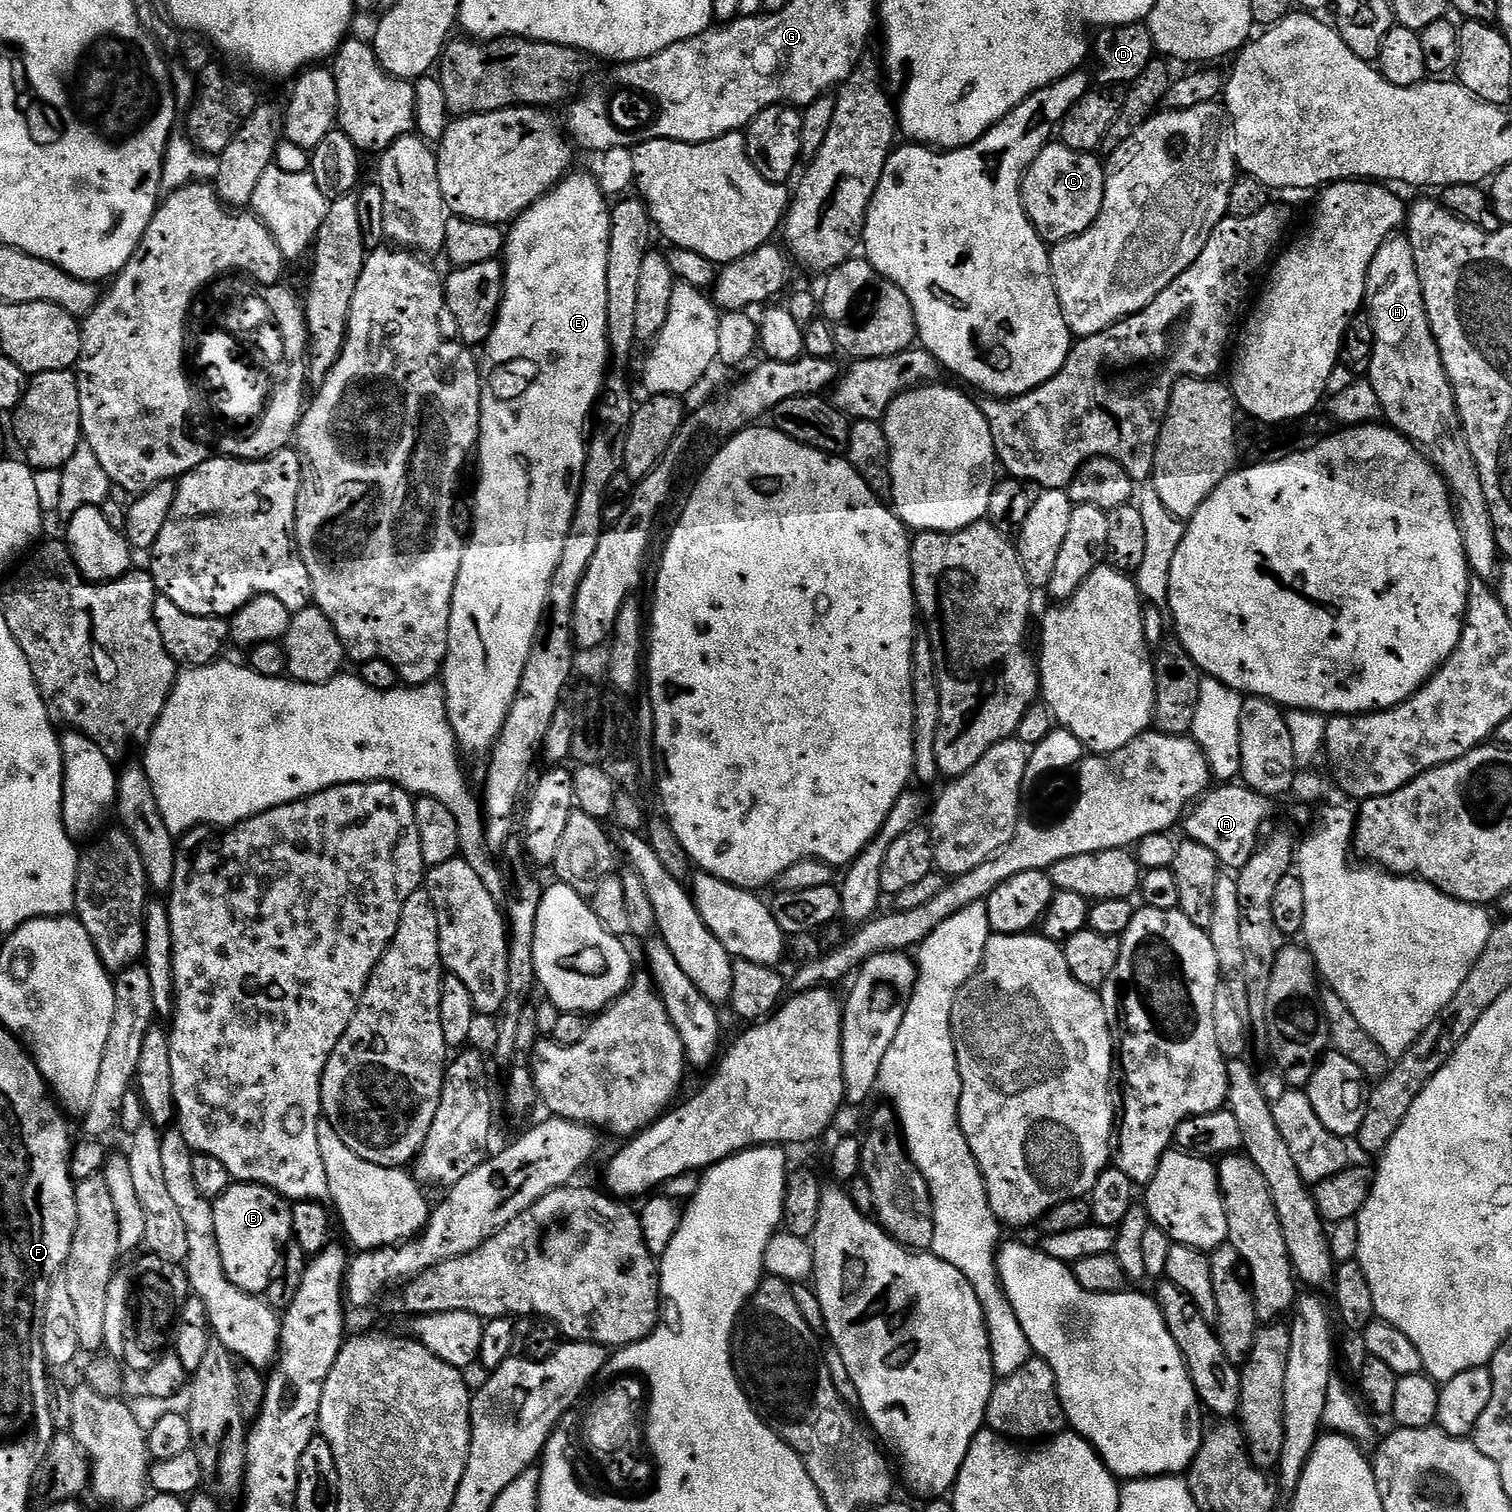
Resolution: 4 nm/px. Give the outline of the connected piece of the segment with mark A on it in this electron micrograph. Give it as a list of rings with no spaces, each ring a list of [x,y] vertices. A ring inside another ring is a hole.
[[[1224,782],[1216,787],[1205,792],[1183,817],[1183,835],[1214,850],[1225,869],[1238,870],[1246,866],[1246,862],[1250,862],[1260,846],[1262,833],[1265,831],[1264,823],[1272,816],[1272,808],[1268,805],[1271,803],[1269,797],[1258,794],[1240,782]]]

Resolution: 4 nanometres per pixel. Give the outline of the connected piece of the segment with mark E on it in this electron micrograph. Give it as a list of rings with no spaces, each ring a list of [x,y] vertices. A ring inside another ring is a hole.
[[[573,171],[564,177],[555,188],[551,188],[547,194],[540,197],[538,202],[534,202],[525,210],[522,215],[517,216],[511,221],[510,227],[506,232],[506,247],[502,253],[502,263],[504,266],[504,300],[500,304],[500,311],[496,314],[496,325],[490,334],[486,347],[483,349],[484,356],[488,361],[482,364],[482,383],[480,385],[480,439],[478,441],[478,456],[480,452],[480,485],[476,488],[476,529],[472,532],[472,541],[467,541],[462,566],[458,570],[458,582],[454,586],[454,598],[452,599],[452,609],[450,610],[450,630],[448,631],[448,657],[444,659],[442,669],[442,687],[446,706],[448,707],[448,721],[456,735],[456,743],[465,753],[484,752],[487,753],[496,739],[500,736],[502,726],[506,722],[506,714],[514,702],[514,694],[518,694],[518,682],[522,682],[522,670],[526,670],[526,658],[530,658],[530,650],[534,646],[534,638],[538,634],[540,619],[544,613],[544,607],[548,605],[548,591],[550,590],[550,578],[554,578],[554,570],[558,570],[558,558],[562,558],[562,542],[566,542],[566,534],[570,530],[572,515],[576,509],[576,493],[580,490],[580,479],[584,477],[584,458],[586,455],[586,436],[584,432],[584,419],[593,415],[597,407],[600,393],[604,387],[606,373],[610,368],[610,353],[608,350],[608,335],[606,334],[606,258],[608,257],[608,243],[610,242],[610,211],[609,201],[603,190],[600,189],[599,182],[595,175],[587,176],[584,172]]]

